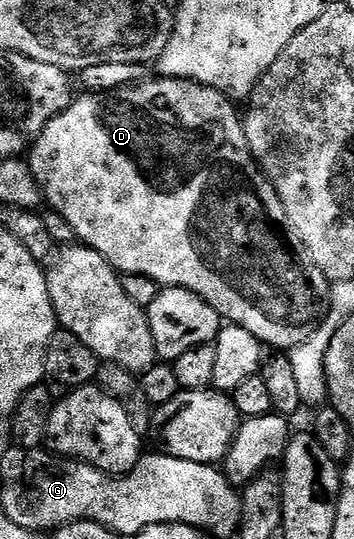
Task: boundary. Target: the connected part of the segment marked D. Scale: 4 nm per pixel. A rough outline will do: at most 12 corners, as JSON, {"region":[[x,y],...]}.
{"region":[[216,88],[85,91],[26,159],[117,272],[269,349],[332,289]]}

